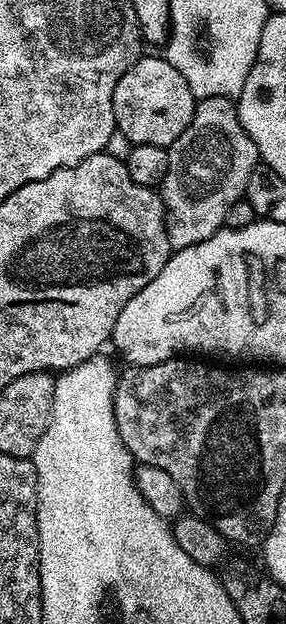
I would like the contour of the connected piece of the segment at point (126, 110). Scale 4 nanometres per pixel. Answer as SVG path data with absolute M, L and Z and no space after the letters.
M140 57L133 63L129 72L117 80L117 88L113 92L113 112L118 130L134 145L157 144L169 147L185 132L189 120L195 111L197 99L189 92L189 84L185 84L185 76L167 62L166 57Z

